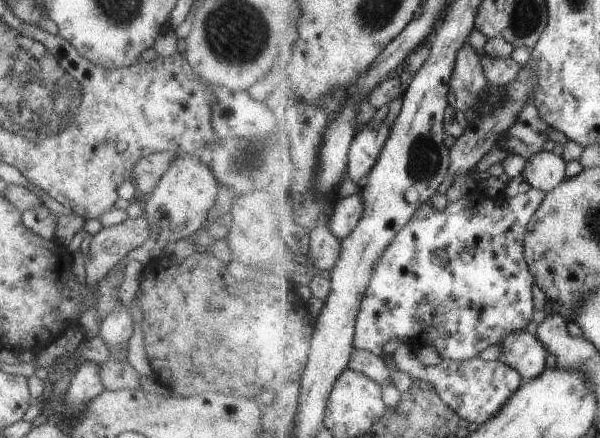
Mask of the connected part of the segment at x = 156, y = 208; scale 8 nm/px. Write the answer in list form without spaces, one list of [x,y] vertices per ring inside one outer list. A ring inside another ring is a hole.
[[[177,155],[168,171],[160,177],[158,185],[147,197],[141,198],[142,215],[150,223],[150,237],[141,245],[128,251],[125,260],[134,259],[146,265],[151,259],[164,257],[162,246],[189,237],[205,224],[209,209],[214,205],[219,185],[210,169],[194,155]]]

